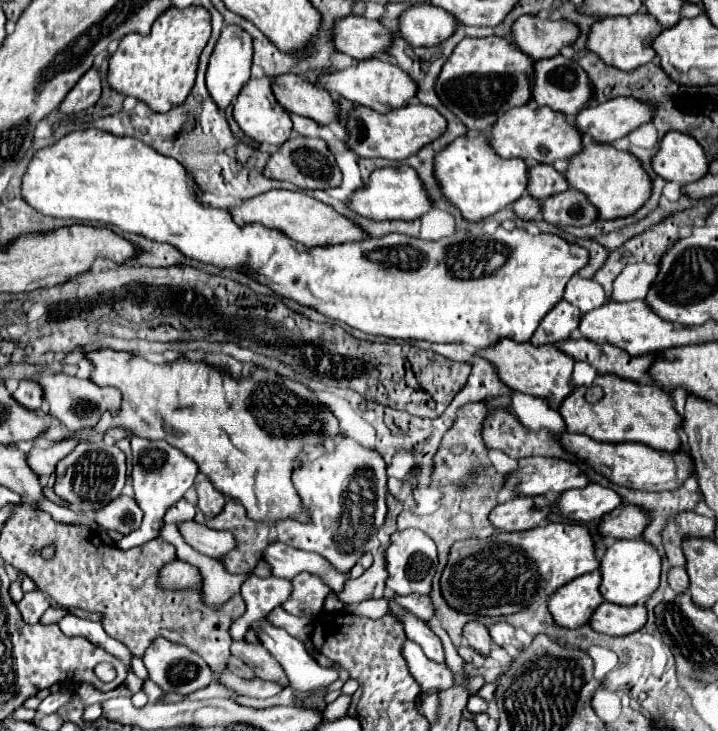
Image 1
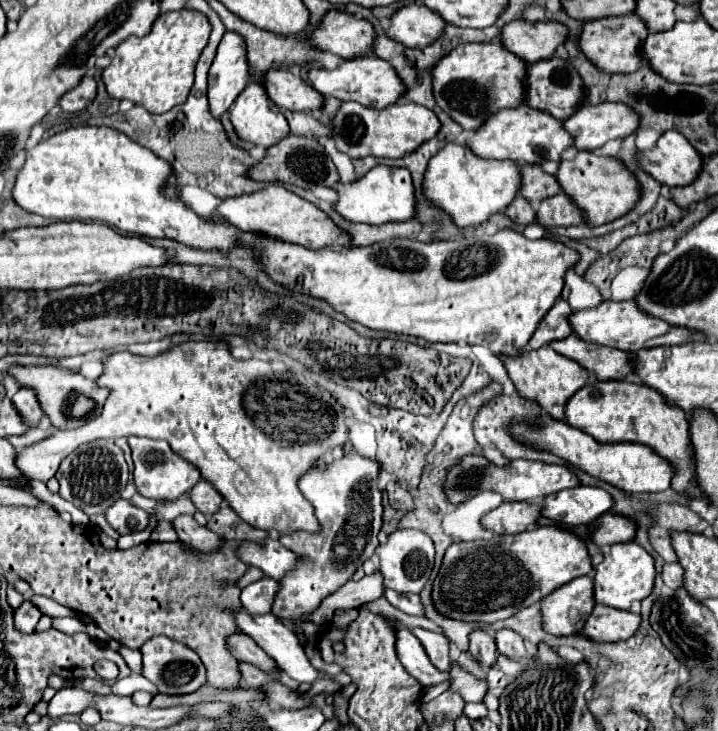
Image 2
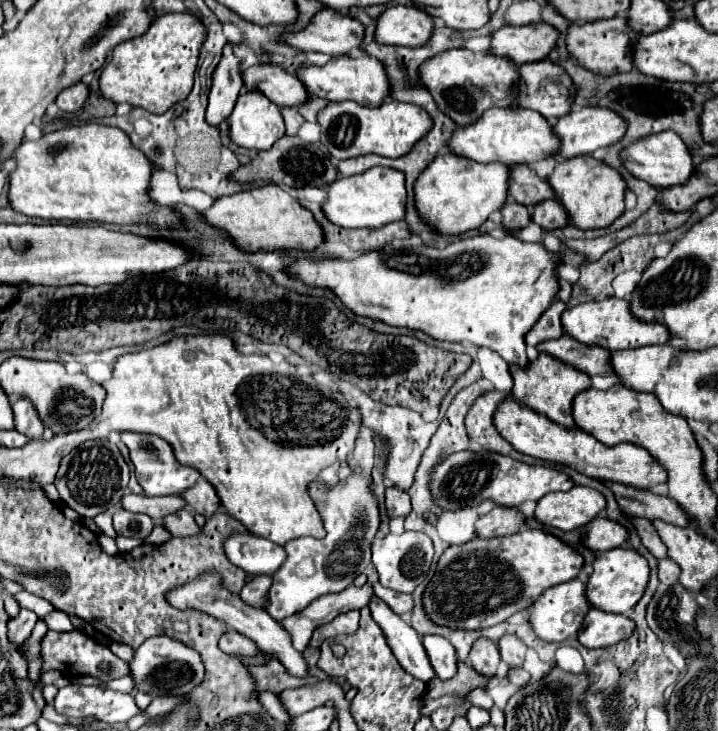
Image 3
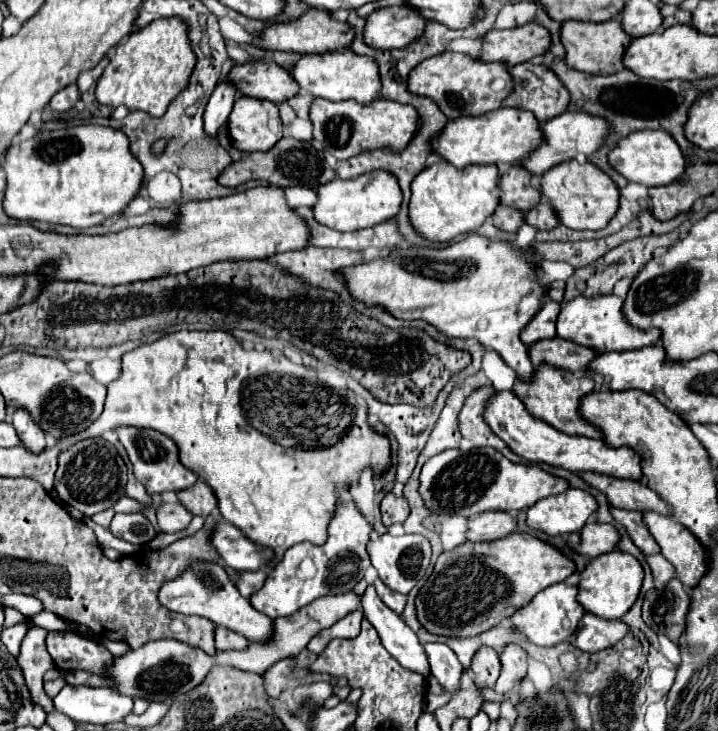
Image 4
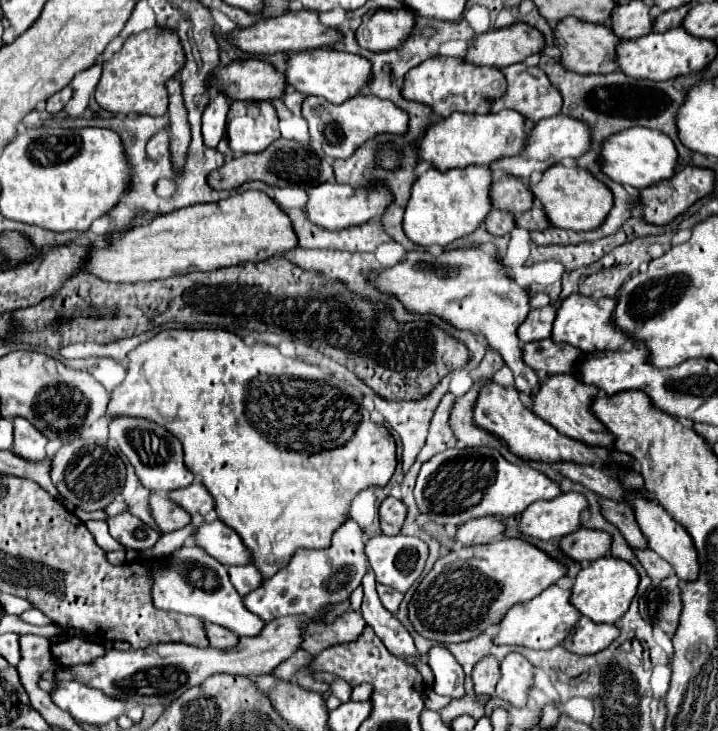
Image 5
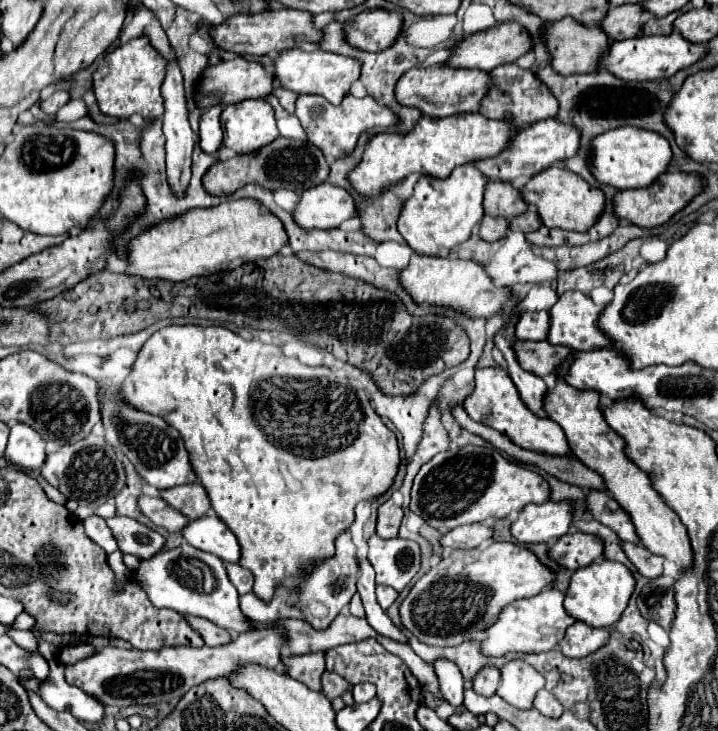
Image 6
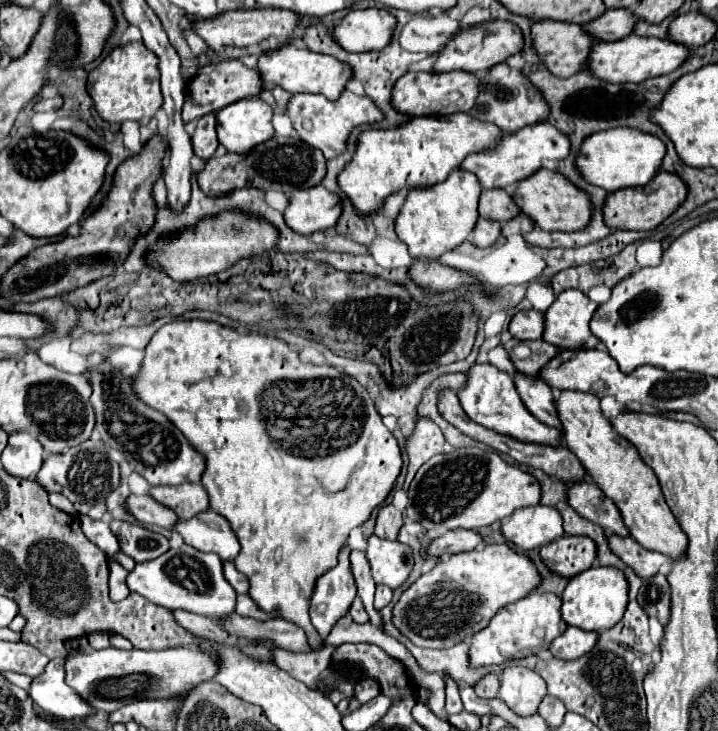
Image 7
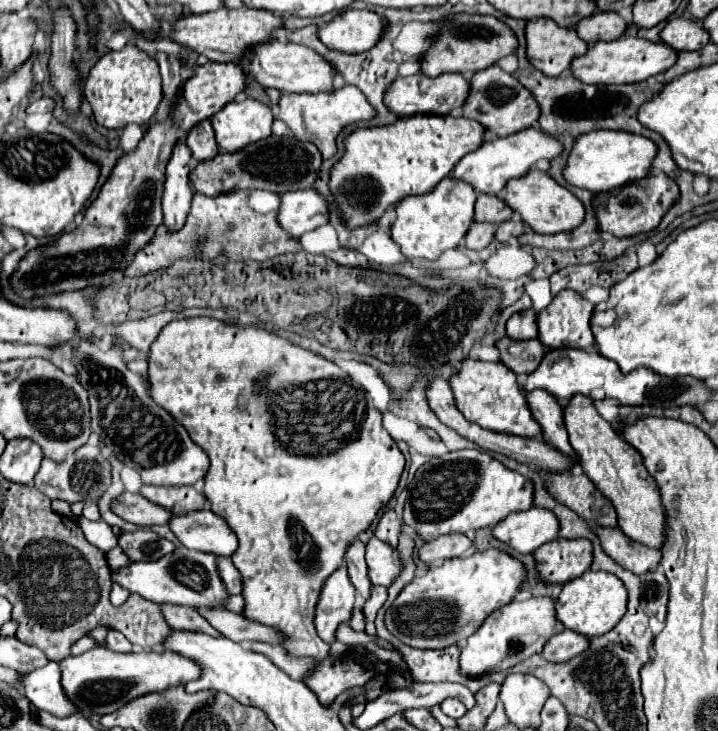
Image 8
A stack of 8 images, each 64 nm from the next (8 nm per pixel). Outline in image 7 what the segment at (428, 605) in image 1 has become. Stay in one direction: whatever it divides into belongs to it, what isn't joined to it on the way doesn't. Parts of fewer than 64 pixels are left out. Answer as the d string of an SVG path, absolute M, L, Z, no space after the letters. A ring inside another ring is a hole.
M378 586L376 588L376 596L374 596L374 608L384 608L388 602L392 600L392 588L388 586Z

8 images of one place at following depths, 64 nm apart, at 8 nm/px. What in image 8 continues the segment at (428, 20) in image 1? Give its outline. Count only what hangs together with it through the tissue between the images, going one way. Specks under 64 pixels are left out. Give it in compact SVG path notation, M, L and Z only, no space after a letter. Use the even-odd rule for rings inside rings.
M344 10L326 26L318 26L318 38L324 46L358 54L372 48L384 30L384 18L370 10Z

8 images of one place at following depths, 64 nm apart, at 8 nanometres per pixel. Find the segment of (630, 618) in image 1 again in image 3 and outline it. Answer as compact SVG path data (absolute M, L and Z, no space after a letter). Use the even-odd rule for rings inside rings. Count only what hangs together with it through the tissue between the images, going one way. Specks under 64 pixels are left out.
M592 608L578 632L578 642L584 648L606 648L626 640L634 632L634 622L620 614L606 614Z

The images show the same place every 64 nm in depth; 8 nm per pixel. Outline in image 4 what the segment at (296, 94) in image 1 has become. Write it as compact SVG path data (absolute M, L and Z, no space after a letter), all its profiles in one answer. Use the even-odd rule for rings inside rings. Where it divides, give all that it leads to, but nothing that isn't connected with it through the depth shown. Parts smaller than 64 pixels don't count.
M248 62L248 64L236 64L226 80L238 88L242 96L270 100L270 102L284 102L298 94L298 84L292 80L292 76L280 68L274 62Z

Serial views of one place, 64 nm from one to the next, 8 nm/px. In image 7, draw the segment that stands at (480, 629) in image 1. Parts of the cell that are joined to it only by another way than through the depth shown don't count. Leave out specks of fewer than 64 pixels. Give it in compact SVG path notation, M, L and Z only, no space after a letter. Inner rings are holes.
M488 674L488 676L484 676L484 678L476 684L474 691L480 698L492 699L496 698L498 695L498 688L500 688L500 680L498 680L498 676Z

